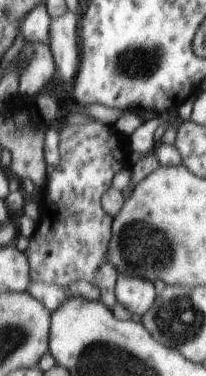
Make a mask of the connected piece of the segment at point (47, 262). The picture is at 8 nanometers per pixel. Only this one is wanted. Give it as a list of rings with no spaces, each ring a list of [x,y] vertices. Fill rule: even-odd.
[[[71,116],[59,122],[59,151],[61,158],[59,165],[49,178],[47,187],[43,184],[45,196],[37,202],[40,210],[40,220],[34,236],[30,238],[29,248],[24,252],[30,265],[30,278],[33,283],[43,281],[60,286],[72,286],[73,282],[88,281],[97,286],[100,291],[100,302],[112,311],[116,304],[116,282],[119,271],[109,260],[109,240],[111,240],[111,222],[113,218],[103,212],[101,196],[111,186],[111,180],[117,172],[115,164],[121,164],[125,158],[125,148],[129,140],[125,134],[119,134],[112,126],[101,122]]]

